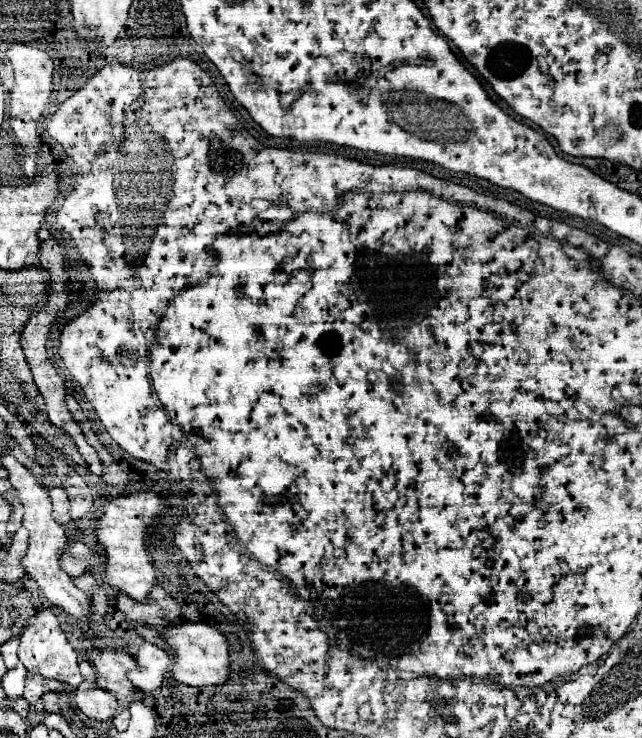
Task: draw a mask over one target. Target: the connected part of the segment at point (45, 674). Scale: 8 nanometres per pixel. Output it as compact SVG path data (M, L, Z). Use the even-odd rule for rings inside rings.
M39 611L29 619L29 627L21 635L21 647L19 647L19 659L25 665L27 673L41 675L43 679L59 679L65 681L71 689L75 689L83 677L79 673L79 655L69 645L63 629L59 627L59 619L53 611Z

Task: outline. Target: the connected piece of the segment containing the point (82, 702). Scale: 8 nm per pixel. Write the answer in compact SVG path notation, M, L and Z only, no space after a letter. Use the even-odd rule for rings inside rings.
M83 683L75 689L75 705L81 713L85 713L89 719L113 719L117 711L117 699L97 687L97 683Z

